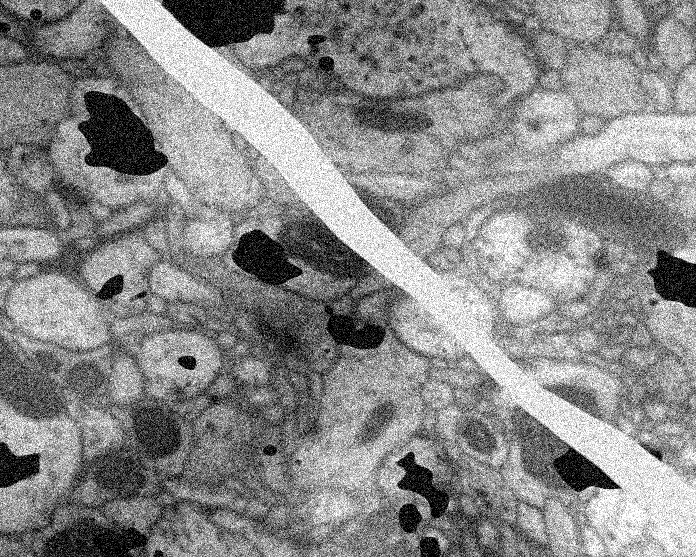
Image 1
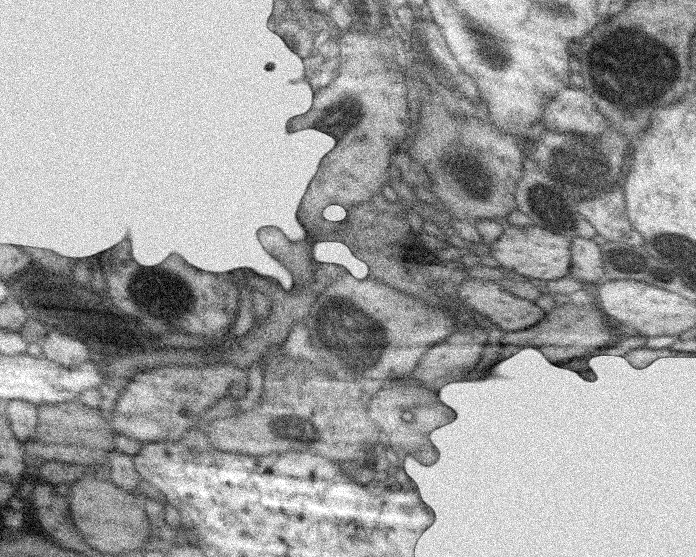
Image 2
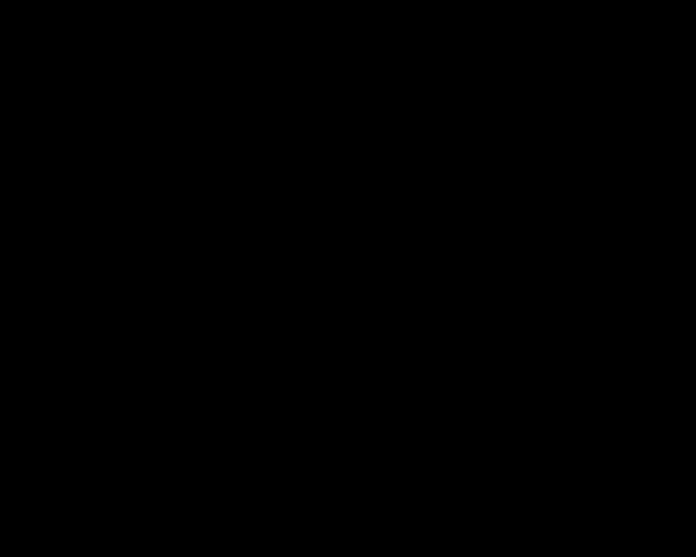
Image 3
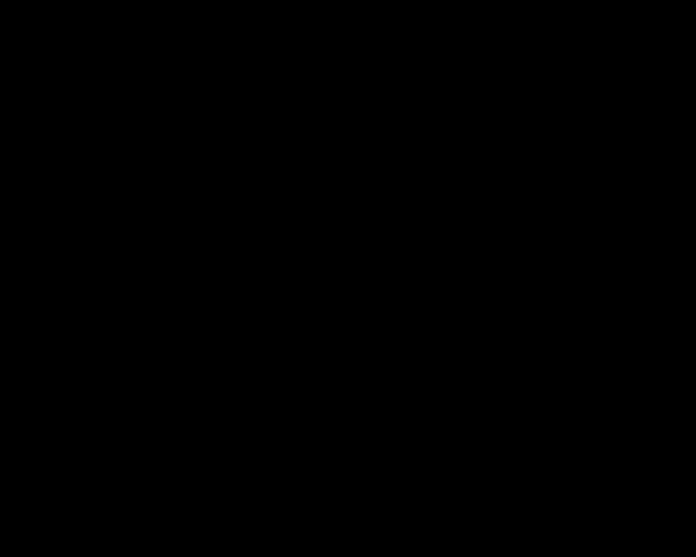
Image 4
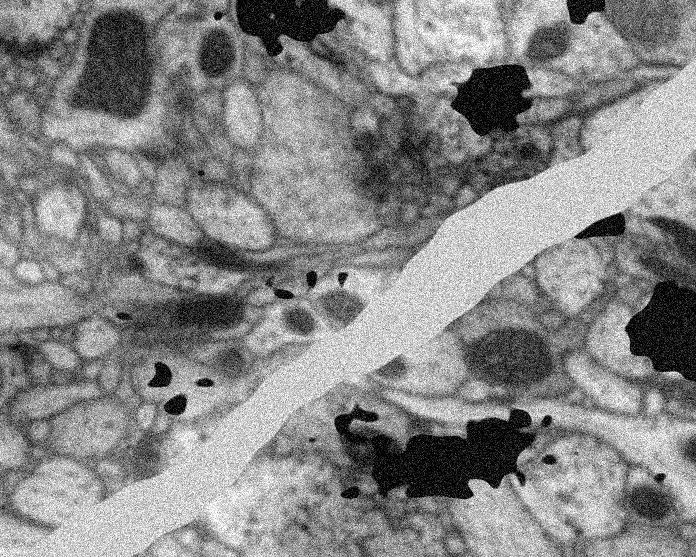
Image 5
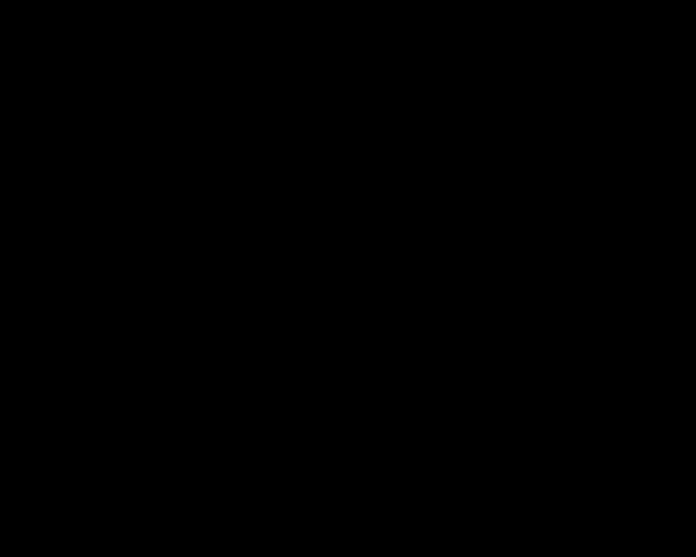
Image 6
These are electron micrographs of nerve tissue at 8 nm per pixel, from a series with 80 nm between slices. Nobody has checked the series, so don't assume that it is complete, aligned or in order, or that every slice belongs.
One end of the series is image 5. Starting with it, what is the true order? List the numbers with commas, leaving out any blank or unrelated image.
5, 1, 2

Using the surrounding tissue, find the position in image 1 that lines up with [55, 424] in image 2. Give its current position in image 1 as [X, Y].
[629, 94]

